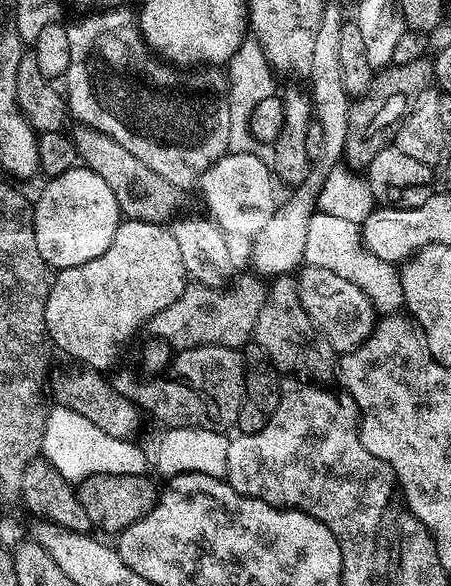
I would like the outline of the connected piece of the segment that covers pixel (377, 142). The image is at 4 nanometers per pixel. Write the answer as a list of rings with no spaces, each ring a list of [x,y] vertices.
[[[423,59],[412,63],[393,63],[375,72],[368,91],[360,98],[351,100],[348,111],[348,137],[346,139],[345,164],[351,170],[364,171],[380,155],[380,151],[393,142],[395,128],[409,112],[414,100],[432,85],[432,65]]]

